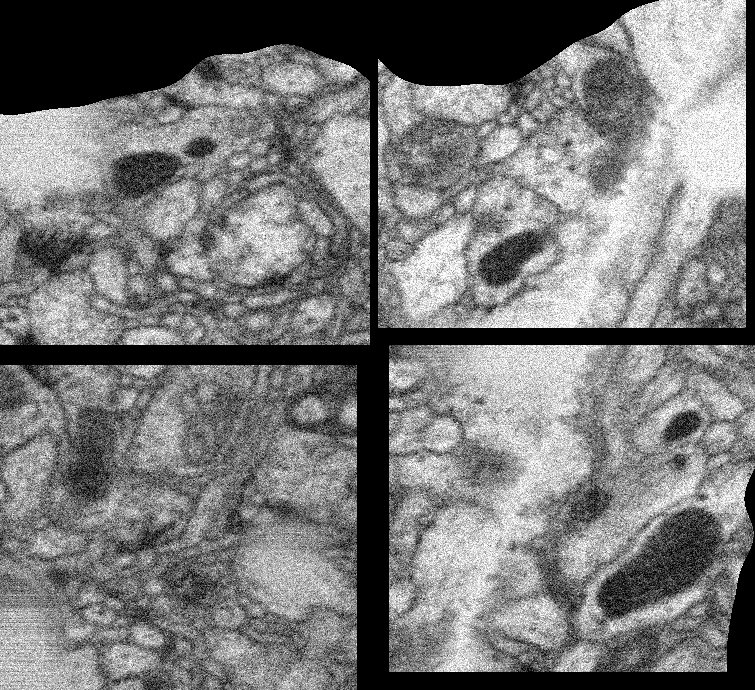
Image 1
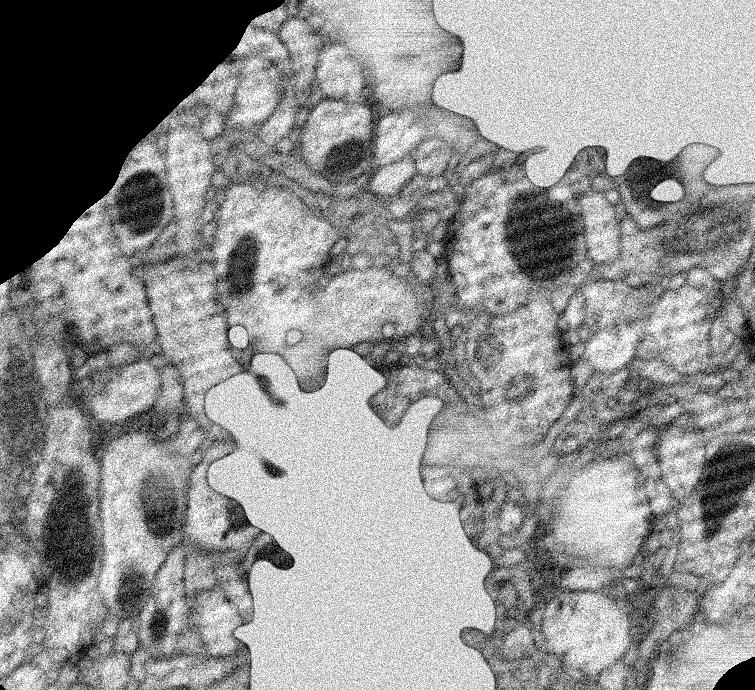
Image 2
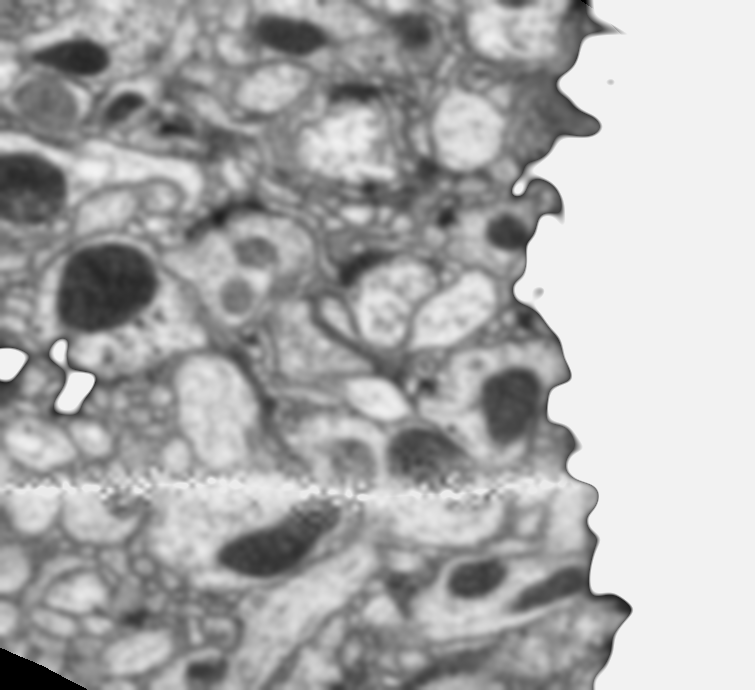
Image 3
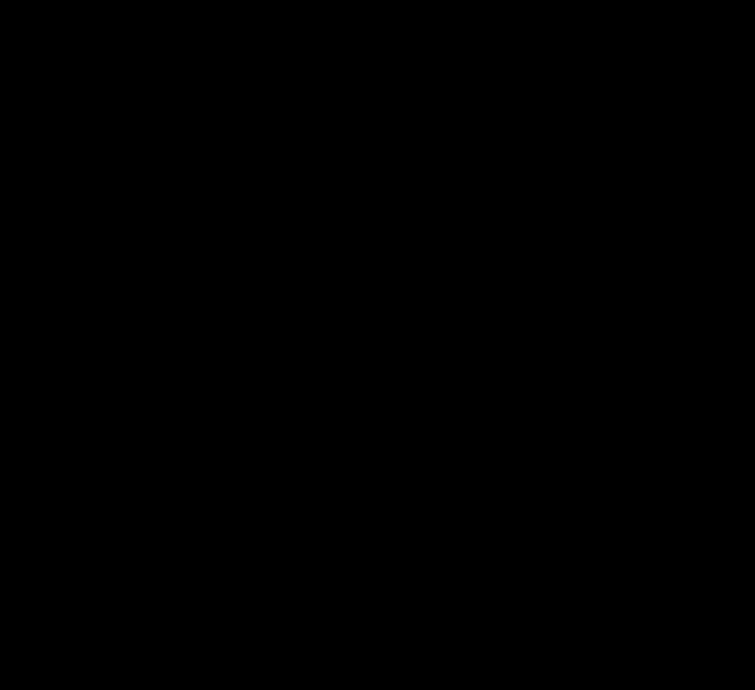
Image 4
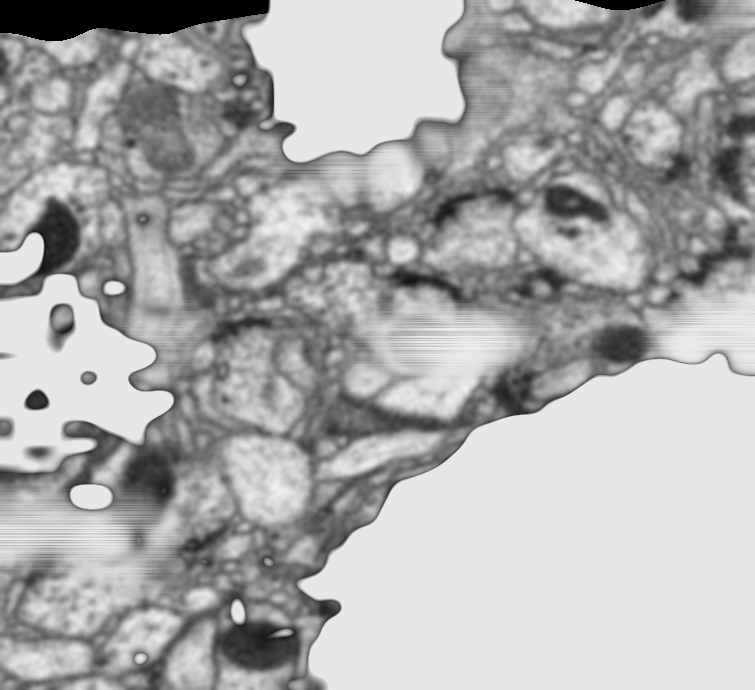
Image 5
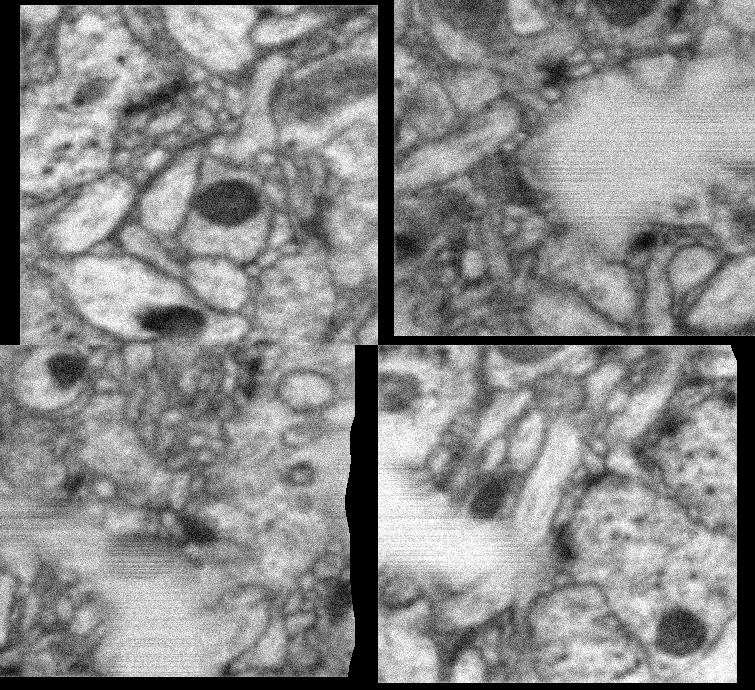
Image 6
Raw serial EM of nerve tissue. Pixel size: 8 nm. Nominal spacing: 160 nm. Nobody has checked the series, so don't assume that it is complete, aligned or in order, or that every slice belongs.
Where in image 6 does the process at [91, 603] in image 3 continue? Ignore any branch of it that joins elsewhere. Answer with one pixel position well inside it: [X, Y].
[219, 281]

